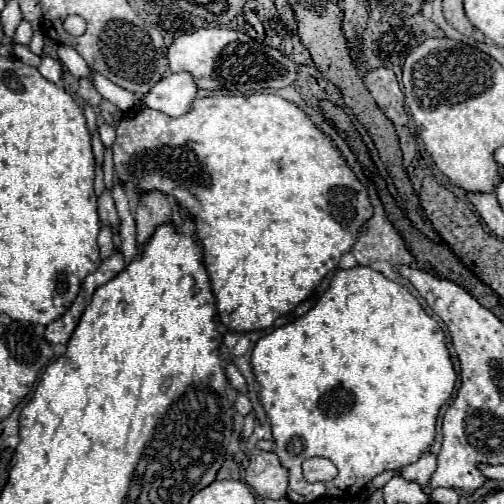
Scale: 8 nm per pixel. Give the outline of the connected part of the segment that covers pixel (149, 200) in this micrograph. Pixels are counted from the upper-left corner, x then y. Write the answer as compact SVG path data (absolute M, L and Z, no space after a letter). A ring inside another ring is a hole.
M156 189L140 193L134 219L136 219L138 243L144 245L144 241L148 241L148 237L154 233L156 225L172 221L172 199Z

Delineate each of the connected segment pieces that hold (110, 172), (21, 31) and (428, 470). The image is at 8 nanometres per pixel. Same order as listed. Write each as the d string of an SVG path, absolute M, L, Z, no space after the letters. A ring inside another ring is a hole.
M106 147L106 151L104 151L102 167L104 167L104 183L106 183L108 189L112 189L112 185L114 185L114 159L112 159L112 149L110 147Z
M22 21L16 29L16 37L14 37L14 43L22 43L22 45L28 45L30 39L32 39L32 25L28 21Z
M424 453L424 457L420 457L420 461L408 465L408 467L402 467L398 471L398 477L406 479L406 481L416 481L422 487L422 491L426 495L430 495L432 493L430 477L434 475L434 471L436 471L436 457L432 453Z

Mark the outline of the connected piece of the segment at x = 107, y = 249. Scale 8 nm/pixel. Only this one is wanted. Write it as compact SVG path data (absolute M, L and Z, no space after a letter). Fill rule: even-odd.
M102 225L100 229L100 235L98 235L98 245L100 245L100 257L110 257L112 255L112 249L114 249L114 243L112 243L112 227L110 225Z

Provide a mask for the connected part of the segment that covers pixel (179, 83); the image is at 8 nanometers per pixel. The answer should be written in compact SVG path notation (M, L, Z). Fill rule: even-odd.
M190 73L164 75L152 89L142 97L144 105L162 111L170 117L180 117L192 109L198 95L198 87Z

